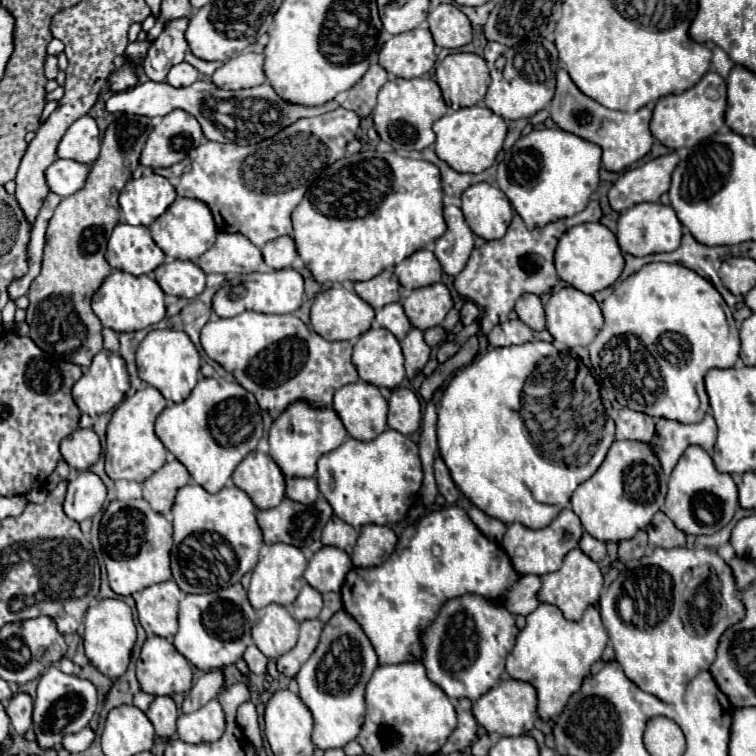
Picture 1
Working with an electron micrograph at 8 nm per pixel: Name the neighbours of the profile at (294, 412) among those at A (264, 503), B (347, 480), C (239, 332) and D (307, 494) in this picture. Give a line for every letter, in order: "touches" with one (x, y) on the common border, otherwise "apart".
A: touches (275, 463)
B: touches (326, 453)
C: touches (303, 401)
D: touches (299, 477)

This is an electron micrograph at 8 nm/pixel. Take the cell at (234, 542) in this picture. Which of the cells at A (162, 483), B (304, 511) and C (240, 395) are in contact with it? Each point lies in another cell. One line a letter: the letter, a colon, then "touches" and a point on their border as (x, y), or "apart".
A: touches (175, 496)
B: touches (259, 529)
C: touches (206, 489)

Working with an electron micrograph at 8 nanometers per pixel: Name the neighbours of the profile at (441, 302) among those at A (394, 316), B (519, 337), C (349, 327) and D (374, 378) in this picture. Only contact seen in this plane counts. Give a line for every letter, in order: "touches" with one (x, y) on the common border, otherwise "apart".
A: touches (405, 314)
B: apart
C: apart
D: apart

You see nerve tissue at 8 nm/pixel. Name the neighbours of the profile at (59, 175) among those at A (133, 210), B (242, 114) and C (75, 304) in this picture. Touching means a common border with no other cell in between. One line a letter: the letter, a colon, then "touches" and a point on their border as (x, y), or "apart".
A: apart
B: apart
C: touches (82, 187)

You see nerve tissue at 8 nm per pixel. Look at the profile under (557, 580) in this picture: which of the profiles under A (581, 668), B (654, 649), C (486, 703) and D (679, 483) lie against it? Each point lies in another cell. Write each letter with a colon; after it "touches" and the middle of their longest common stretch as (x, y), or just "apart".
A: touches (563, 614)
B: touches (599, 598)
C: apart
D: apart

